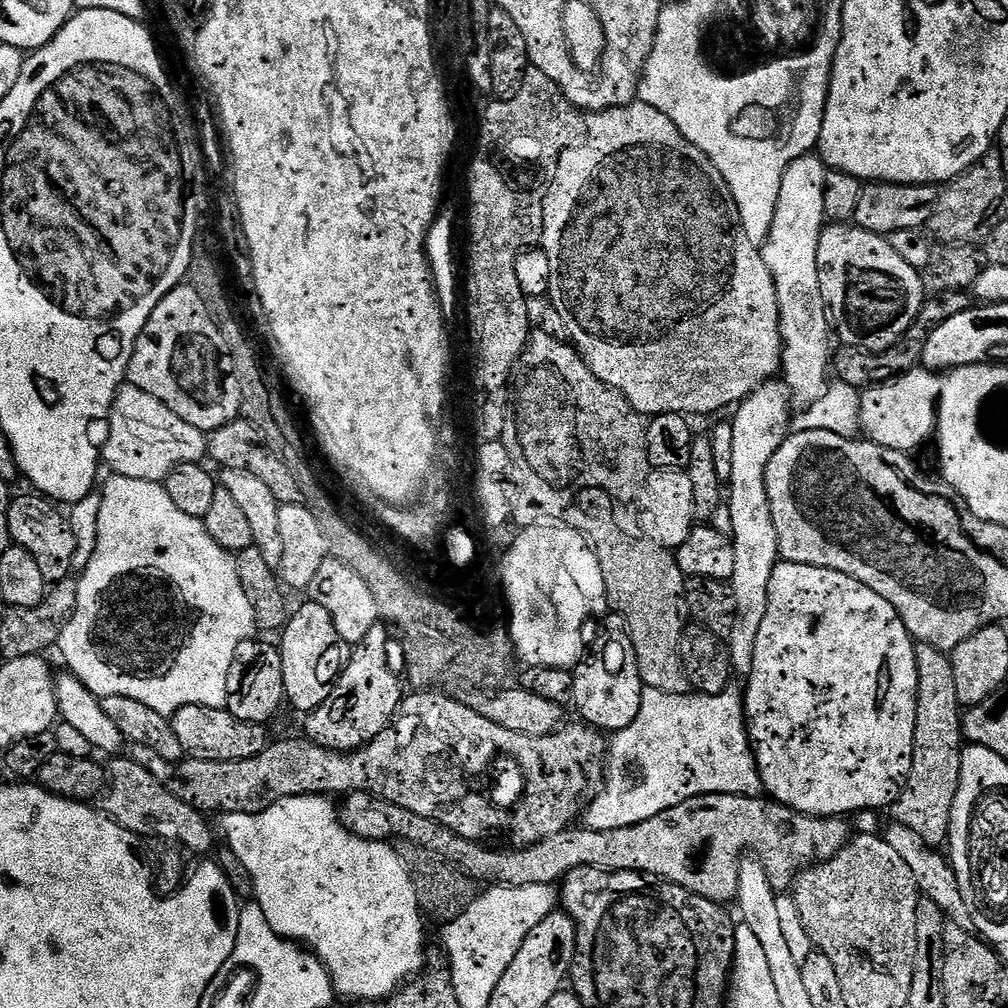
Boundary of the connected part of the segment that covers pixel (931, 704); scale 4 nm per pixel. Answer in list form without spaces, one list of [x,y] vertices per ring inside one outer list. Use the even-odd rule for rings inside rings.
[[[916,644],[918,666],[918,702],[914,726],[914,758],[910,774],[895,804],[890,809],[891,819],[914,830],[923,844],[939,849],[947,845],[950,830],[950,810],[962,770],[960,753],[966,741],[963,734],[962,709],[958,689],[954,686],[954,666],[951,655],[939,652],[929,644]]]

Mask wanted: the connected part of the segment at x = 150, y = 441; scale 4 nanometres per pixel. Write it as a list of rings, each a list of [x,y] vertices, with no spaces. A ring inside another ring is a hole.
[[[131,386],[121,387],[112,407],[112,415],[108,418],[108,440],[104,444],[102,453],[103,463],[109,473],[158,484],[165,480],[170,474],[170,470],[174,470],[174,466],[199,464],[207,456],[208,437],[205,433],[190,426],[190,422],[182,422],[182,418],[178,418],[178,414],[174,414],[174,410],[162,406],[162,402],[158,402],[158,398],[146,394],[146,390],[138,390]]]

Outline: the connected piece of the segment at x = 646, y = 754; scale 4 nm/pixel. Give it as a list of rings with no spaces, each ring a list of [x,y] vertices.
[[[733,682],[729,684],[726,690],[722,690],[722,694],[706,694],[705,692],[698,692],[695,690],[689,690],[686,694],[666,694],[666,690],[654,690],[653,688],[645,688],[642,694],[642,706],[638,710],[638,718],[634,718],[634,722],[630,722],[628,728],[624,728],[620,732],[615,733],[610,740],[610,751],[606,756],[606,769],[608,768],[608,781],[604,784],[604,789],[597,794],[596,797],[591,797],[590,803],[585,807],[582,813],[582,820],[587,827],[593,828],[594,830],[618,830],[622,826],[634,826],[638,822],[646,822],[646,818],[654,818],[654,814],[662,814],[662,810],[670,810],[670,806],[678,806],[678,802],[686,802],[686,798],[694,798],[695,796],[705,796],[706,794],[738,794],[739,796],[759,796],[764,792],[764,783],[760,777],[760,771],[756,765],[756,756],[752,752],[752,743],[748,740],[748,726],[746,723],[746,717],[744,714],[744,693],[741,685]]]

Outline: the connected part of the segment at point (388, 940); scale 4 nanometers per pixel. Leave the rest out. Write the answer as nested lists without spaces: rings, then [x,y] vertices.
[[[328,796],[282,798],[274,802],[274,806],[261,812],[224,812],[219,820],[220,828],[224,831],[223,843],[230,850],[234,850],[234,854],[238,854],[238,862],[245,864],[246,870],[250,870],[254,900],[259,904],[262,914],[266,914],[268,925],[285,940],[293,941],[316,955],[324,963],[327,972],[332,975],[332,987],[339,995],[341,992],[352,1000],[369,1000],[369,1002],[387,1000],[405,981],[419,977],[425,971],[424,924],[426,925],[426,920],[420,911],[418,894],[414,890],[414,882],[410,878],[408,867],[391,843],[382,840],[363,840],[355,836],[340,821],[337,805]]]

